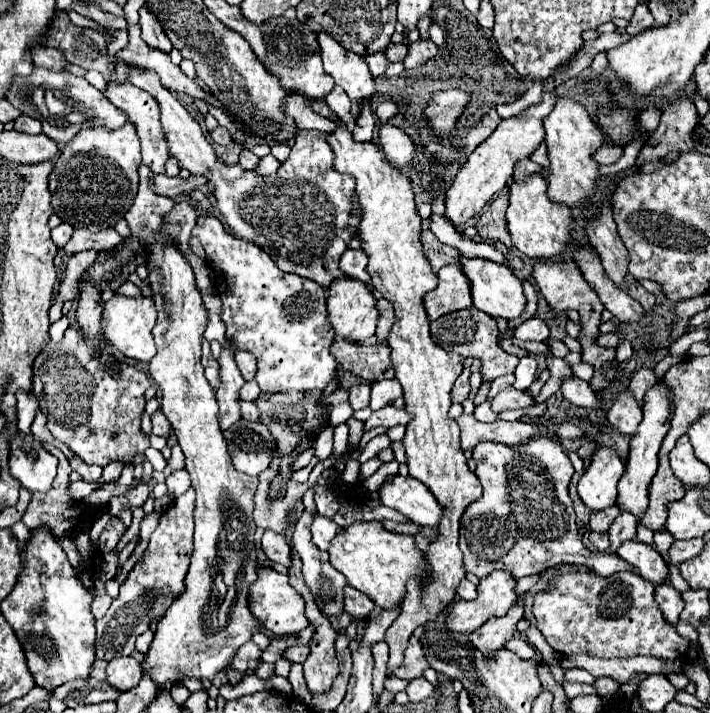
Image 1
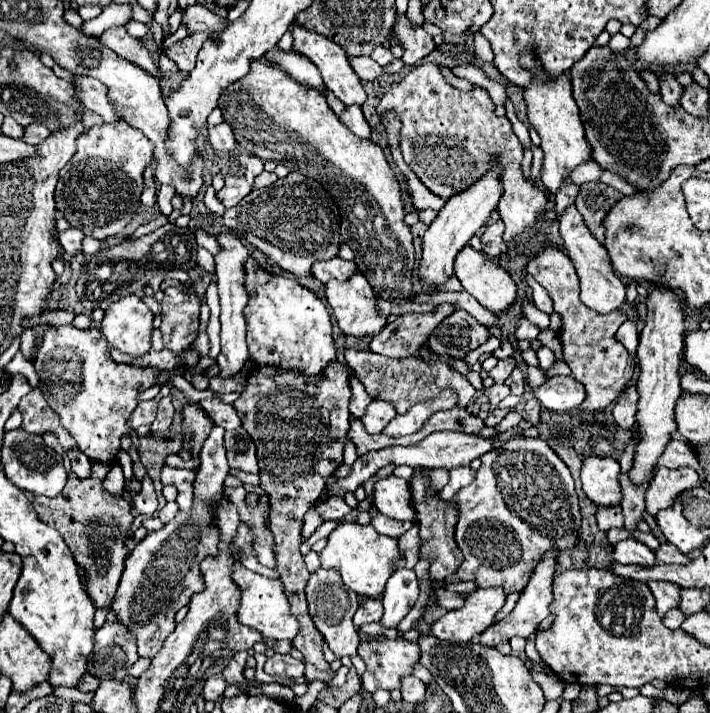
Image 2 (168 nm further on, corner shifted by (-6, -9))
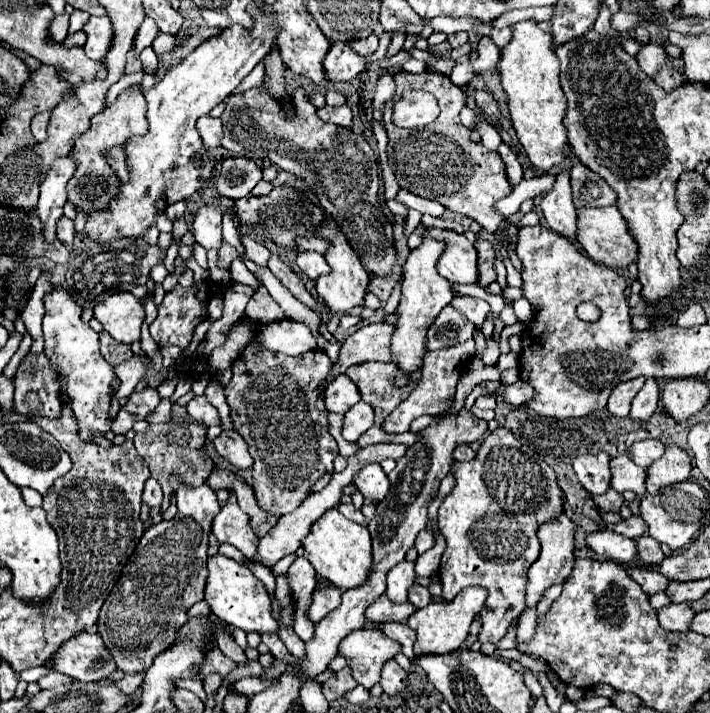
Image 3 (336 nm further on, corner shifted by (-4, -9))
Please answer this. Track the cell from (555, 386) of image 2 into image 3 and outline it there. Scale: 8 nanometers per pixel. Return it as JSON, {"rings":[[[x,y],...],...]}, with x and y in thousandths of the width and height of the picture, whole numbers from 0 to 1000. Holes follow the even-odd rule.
{"rings":[[[728,533],[725,539],[720,539],[720,541],[714,541],[714,544],[708,547],[708,561],[711,561],[714,567],[723,567],[723,569],[734,569],[734,567],[739,567],[745,558],[751,558],[751,544],[748,544],[745,539],[734,536],[734,533]]]}

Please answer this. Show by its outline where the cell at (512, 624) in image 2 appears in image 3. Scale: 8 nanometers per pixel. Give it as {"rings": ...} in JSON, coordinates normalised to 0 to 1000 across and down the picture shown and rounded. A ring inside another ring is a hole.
{"rings":[[[790,718],[787,727],[782,727],[773,735],[759,738],[756,743],[759,760],[762,760],[762,777],[756,783],[756,788],[745,797],[745,816],[742,816],[742,850],[756,850],[756,844],[762,842],[765,830],[776,822],[776,819],[787,819],[796,816],[807,799],[807,771],[810,771],[810,732]]]}

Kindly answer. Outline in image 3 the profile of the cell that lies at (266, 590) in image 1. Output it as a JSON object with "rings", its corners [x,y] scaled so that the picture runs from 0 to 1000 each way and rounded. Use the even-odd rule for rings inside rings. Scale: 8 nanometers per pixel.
{"rings":[[[303,777],[294,780],[292,799],[294,808],[289,822],[289,844],[308,870],[345,886],[390,886],[390,870],[382,864],[382,839],[376,836],[368,813],[362,813],[345,791],[337,791],[314,777]]]}

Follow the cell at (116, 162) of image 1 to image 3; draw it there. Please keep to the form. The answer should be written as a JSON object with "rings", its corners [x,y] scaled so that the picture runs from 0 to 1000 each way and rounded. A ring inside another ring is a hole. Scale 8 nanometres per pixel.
{"rings":[[[196,118],[176,123],[159,146],[154,146],[142,160],[137,160],[128,168],[128,180],[106,196],[103,222],[111,227],[111,233],[94,258],[94,272],[97,272],[97,281],[108,289],[108,295],[125,297],[131,292],[148,292],[151,283],[162,275],[162,269],[168,266],[168,250],[162,238],[154,233],[148,222],[148,210],[159,205],[173,205],[190,188],[193,191],[207,188],[204,135]]]}

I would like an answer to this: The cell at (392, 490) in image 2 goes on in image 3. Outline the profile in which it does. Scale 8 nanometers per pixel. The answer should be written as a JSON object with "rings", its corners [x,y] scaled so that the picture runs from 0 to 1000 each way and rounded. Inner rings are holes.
{"rings":[[[520,651],[500,665],[500,682],[517,701],[539,701],[548,690],[548,673],[545,665],[534,651]]]}

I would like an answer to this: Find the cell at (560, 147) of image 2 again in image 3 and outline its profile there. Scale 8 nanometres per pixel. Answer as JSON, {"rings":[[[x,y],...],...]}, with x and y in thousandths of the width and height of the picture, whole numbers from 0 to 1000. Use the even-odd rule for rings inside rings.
{"rings":[[[754,28],[728,31],[720,36],[720,45],[717,62],[706,67],[700,101],[714,132],[714,149],[725,188],[742,222],[756,238],[773,241],[779,233],[793,227],[790,213],[801,208],[799,182],[793,180],[799,140],[787,118],[787,81],[779,67],[776,45],[765,45]]]}

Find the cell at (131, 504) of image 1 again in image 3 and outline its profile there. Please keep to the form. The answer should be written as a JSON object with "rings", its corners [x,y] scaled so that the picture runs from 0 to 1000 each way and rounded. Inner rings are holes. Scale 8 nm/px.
{"rings":[[[210,670],[204,676],[204,687],[201,687],[201,704],[207,710],[213,710],[213,715],[221,715],[230,704],[230,690],[227,690],[227,682],[218,670]]]}

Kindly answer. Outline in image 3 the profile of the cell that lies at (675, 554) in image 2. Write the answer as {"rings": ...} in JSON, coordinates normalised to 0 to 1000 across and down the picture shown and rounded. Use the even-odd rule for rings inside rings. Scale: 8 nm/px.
{"rings":[[[900,752],[897,757],[897,780],[906,791],[928,791],[934,785],[934,774],[928,769],[928,760],[917,752]]]}

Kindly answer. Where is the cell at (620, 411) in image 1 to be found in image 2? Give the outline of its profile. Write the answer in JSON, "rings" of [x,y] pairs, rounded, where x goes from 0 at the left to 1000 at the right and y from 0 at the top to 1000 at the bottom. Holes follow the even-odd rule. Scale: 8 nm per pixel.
{"rings":[[[889,539],[889,541],[872,555],[872,564],[869,564],[866,572],[863,572],[863,586],[866,586],[866,592],[869,592],[875,600],[880,600],[880,603],[892,603],[892,600],[894,600],[897,561],[900,561],[897,541]]]}

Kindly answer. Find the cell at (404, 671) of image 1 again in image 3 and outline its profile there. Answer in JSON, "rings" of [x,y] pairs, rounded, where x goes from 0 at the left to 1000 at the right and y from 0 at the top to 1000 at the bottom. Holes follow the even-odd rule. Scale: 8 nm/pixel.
{"rings":[[[511,881],[494,886],[477,903],[477,920],[486,923],[497,951],[517,968],[537,954],[537,937],[551,926],[565,906],[545,895],[537,884]]]}

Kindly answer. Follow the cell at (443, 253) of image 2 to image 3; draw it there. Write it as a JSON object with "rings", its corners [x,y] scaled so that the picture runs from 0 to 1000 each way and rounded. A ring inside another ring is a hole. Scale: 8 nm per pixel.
{"rings":[[[596,337],[587,351],[582,351],[573,362],[573,370],[568,376],[570,393],[568,393],[568,407],[565,407],[565,424],[556,435],[559,449],[556,449],[556,468],[551,471],[551,502],[554,511],[562,513],[562,525],[556,527],[559,541],[573,541],[579,522],[590,519],[596,511],[596,496],[601,494],[599,480],[601,480],[601,463],[618,443],[618,438],[638,421],[638,407],[635,396],[630,396],[624,387],[615,384],[615,365],[624,356],[624,339],[615,337]]]}

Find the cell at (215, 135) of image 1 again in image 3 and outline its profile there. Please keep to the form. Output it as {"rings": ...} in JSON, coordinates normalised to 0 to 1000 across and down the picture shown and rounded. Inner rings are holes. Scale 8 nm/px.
{"rings":[[[286,163],[277,168],[277,185],[286,196],[289,205],[308,205],[311,194],[314,194],[314,177],[311,177],[311,165],[300,165],[300,163]]]}

